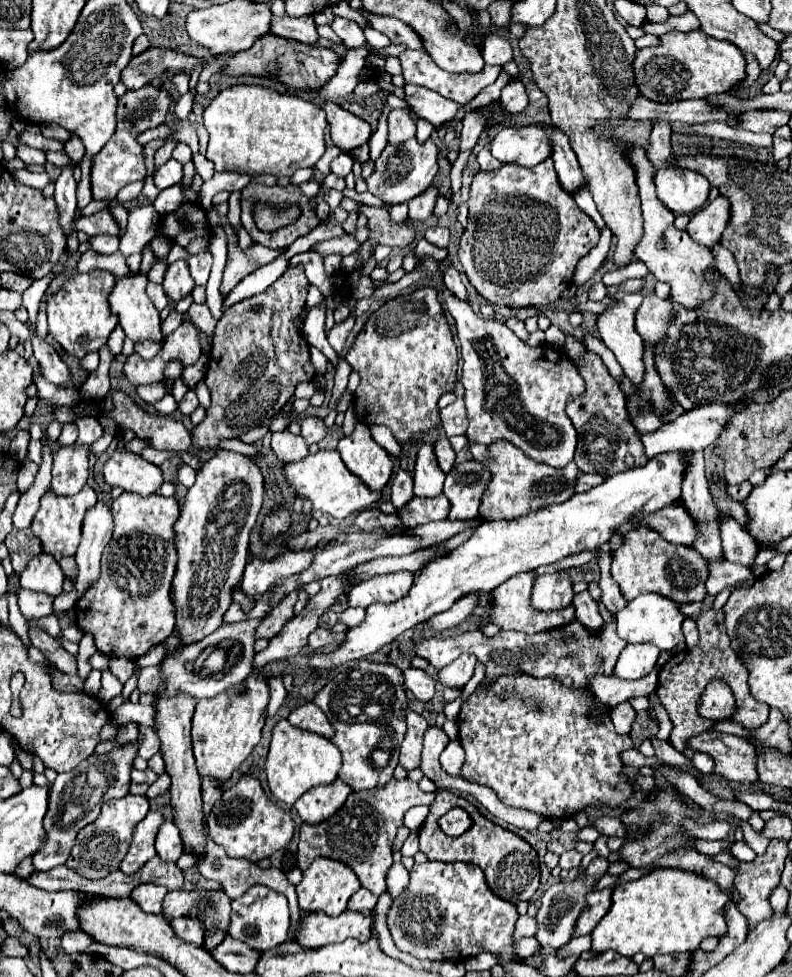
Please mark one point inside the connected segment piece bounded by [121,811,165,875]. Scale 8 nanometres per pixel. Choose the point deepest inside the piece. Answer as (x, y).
(142, 848)

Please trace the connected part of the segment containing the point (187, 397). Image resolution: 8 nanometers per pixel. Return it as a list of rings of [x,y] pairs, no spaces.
[[[189,389],[189,391],[183,395],[183,399],[179,401],[179,411],[181,411],[183,415],[191,415],[191,413],[197,409],[197,405],[199,405],[197,395],[195,395],[193,389]]]

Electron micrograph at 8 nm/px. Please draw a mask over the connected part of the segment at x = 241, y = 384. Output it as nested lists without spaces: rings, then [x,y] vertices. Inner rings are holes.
[[[297,265],[295,269],[287,269],[263,295],[231,305],[225,317],[219,319],[205,375],[205,383],[211,391],[211,407],[203,423],[195,425],[191,431],[193,443],[199,449],[217,449],[221,441],[237,439],[253,427],[265,425],[291,401],[299,383],[315,379],[309,361],[309,345],[293,325],[295,317],[305,307],[307,285],[305,269]],[[253,305],[259,305],[259,313],[255,315],[249,313]]]

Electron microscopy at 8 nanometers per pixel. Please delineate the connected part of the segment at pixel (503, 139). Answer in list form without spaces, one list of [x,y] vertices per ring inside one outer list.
[[[537,125],[505,127],[491,141],[491,155],[501,163],[535,167],[551,155],[549,139]]]

